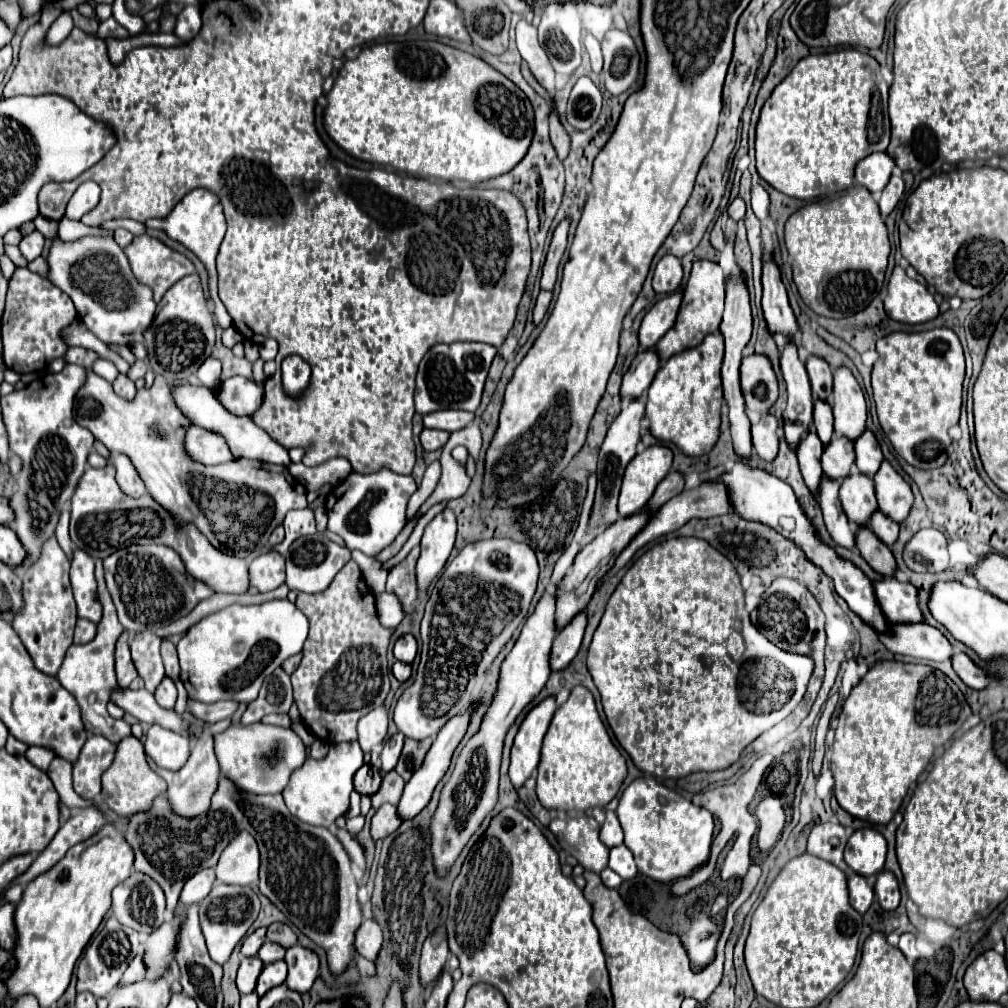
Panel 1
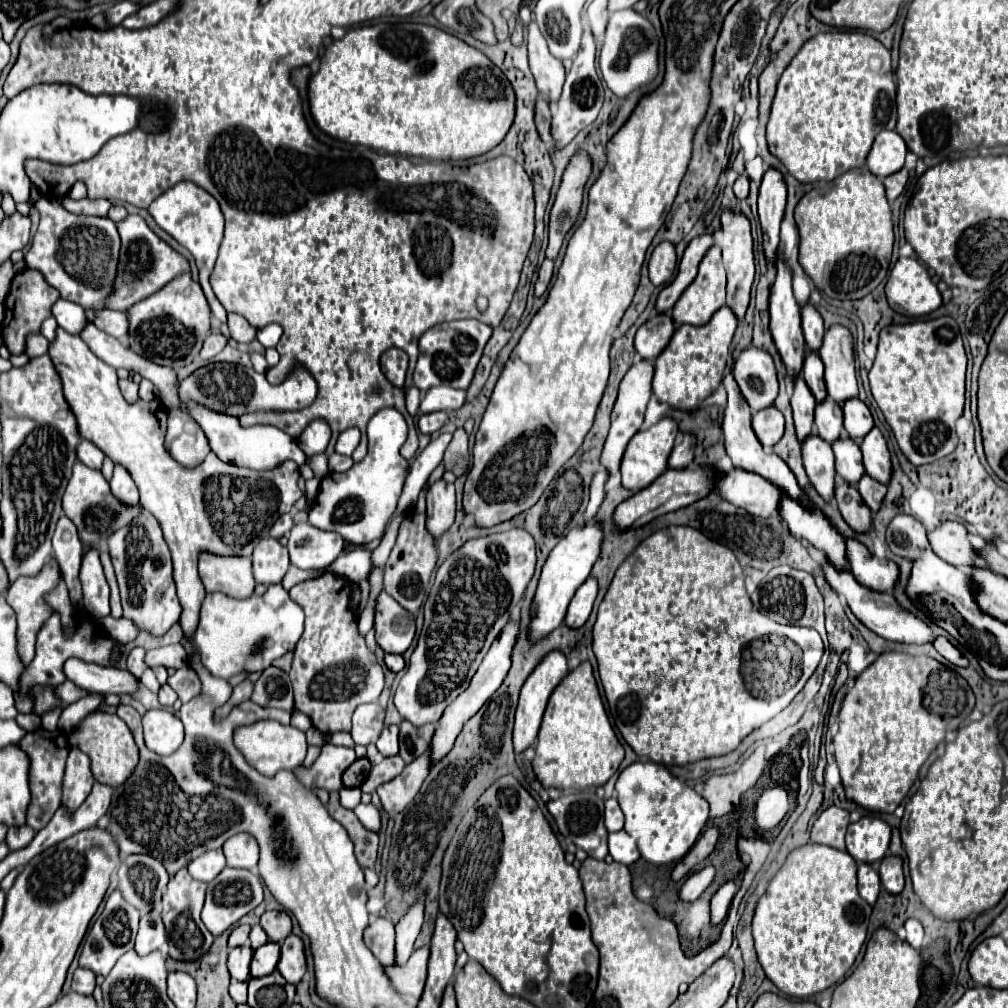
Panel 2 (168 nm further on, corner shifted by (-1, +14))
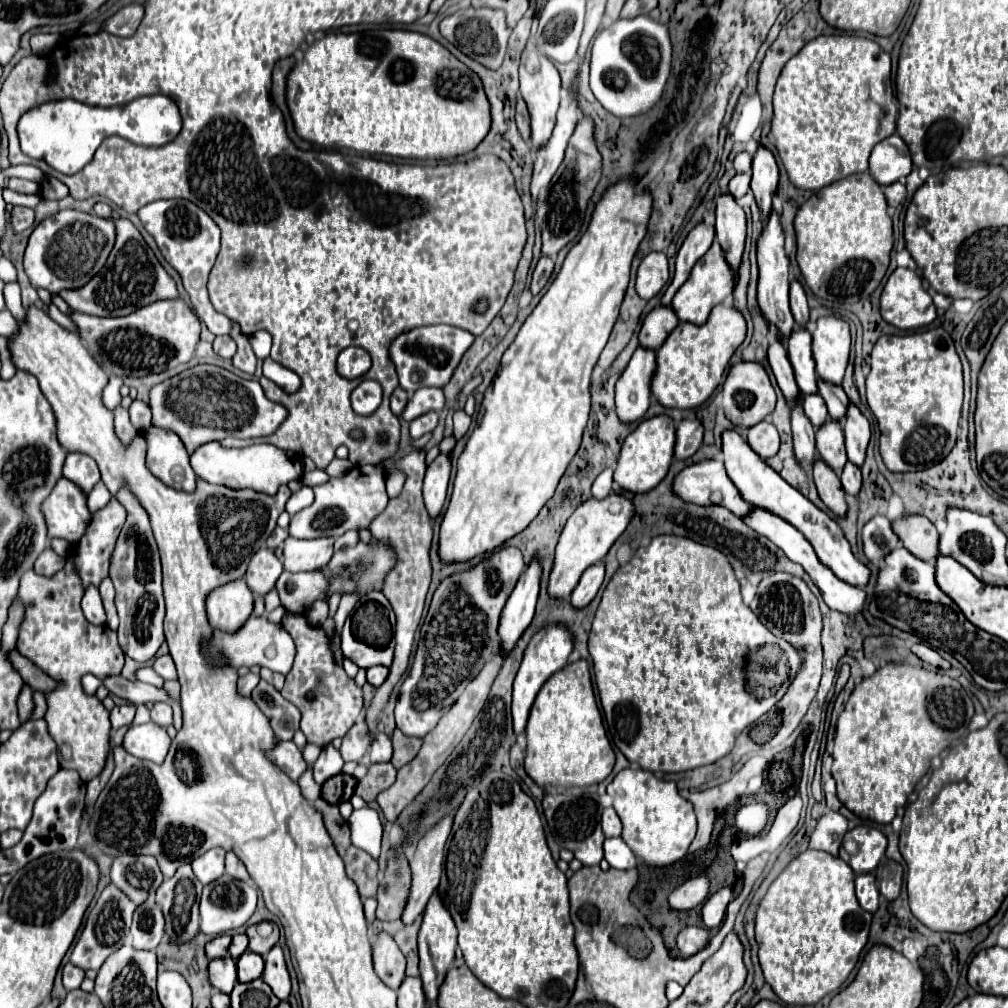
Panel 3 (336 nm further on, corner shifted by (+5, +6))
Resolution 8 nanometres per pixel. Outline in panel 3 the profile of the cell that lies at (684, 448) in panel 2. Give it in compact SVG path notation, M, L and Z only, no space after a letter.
M682 420L678 430L676 430L676 448L674 448L674 456L684 460L690 458L702 444L702 436L704 436L704 426L700 420Z

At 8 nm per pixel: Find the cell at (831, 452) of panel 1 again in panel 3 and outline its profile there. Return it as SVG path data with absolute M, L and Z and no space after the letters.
M808 394L804 396L804 412L810 418L812 426L818 430L820 424L824 424L828 420L828 410L824 406L824 400L820 398L820 394Z

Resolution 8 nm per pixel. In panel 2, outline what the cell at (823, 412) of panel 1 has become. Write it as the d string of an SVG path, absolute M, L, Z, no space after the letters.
M814 352L806 354L802 376L804 376L810 392L814 394L816 402L824 402L828 396L826 394L826 382L824 382L824 366L822 366L822 360Z

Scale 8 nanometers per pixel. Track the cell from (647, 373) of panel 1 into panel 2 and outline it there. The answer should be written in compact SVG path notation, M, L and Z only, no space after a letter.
M658 314L658 316L650 318L636 332L634 346L636 346L638 358L644 358L644 360L658 358L660 352L664 350L664 346L670 342L672 334L674 334L674 324L668 314Z

